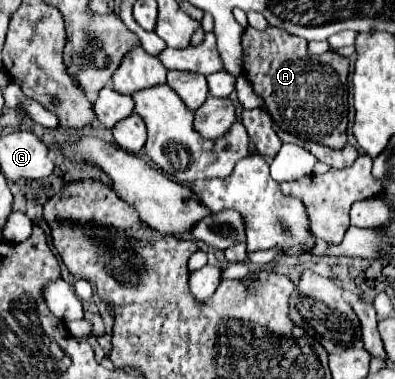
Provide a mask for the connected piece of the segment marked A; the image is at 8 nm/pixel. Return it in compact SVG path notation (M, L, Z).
M272 26L264 32L248 28L242 36L242 48L244 68L248 74L254 74L248 82L264 100L262 108L268 110L280 130L334 150L346 146L348 58L336 52L308 56L306 40Z

